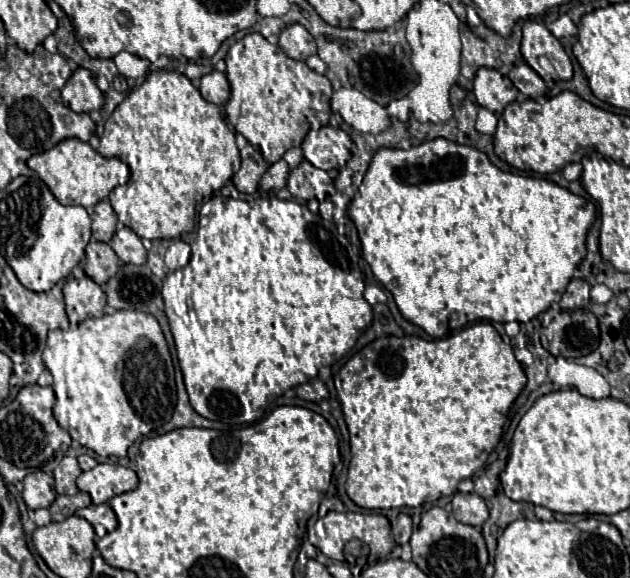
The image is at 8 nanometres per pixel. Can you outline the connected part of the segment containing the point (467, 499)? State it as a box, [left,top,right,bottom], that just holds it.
[452,492,488,526]

